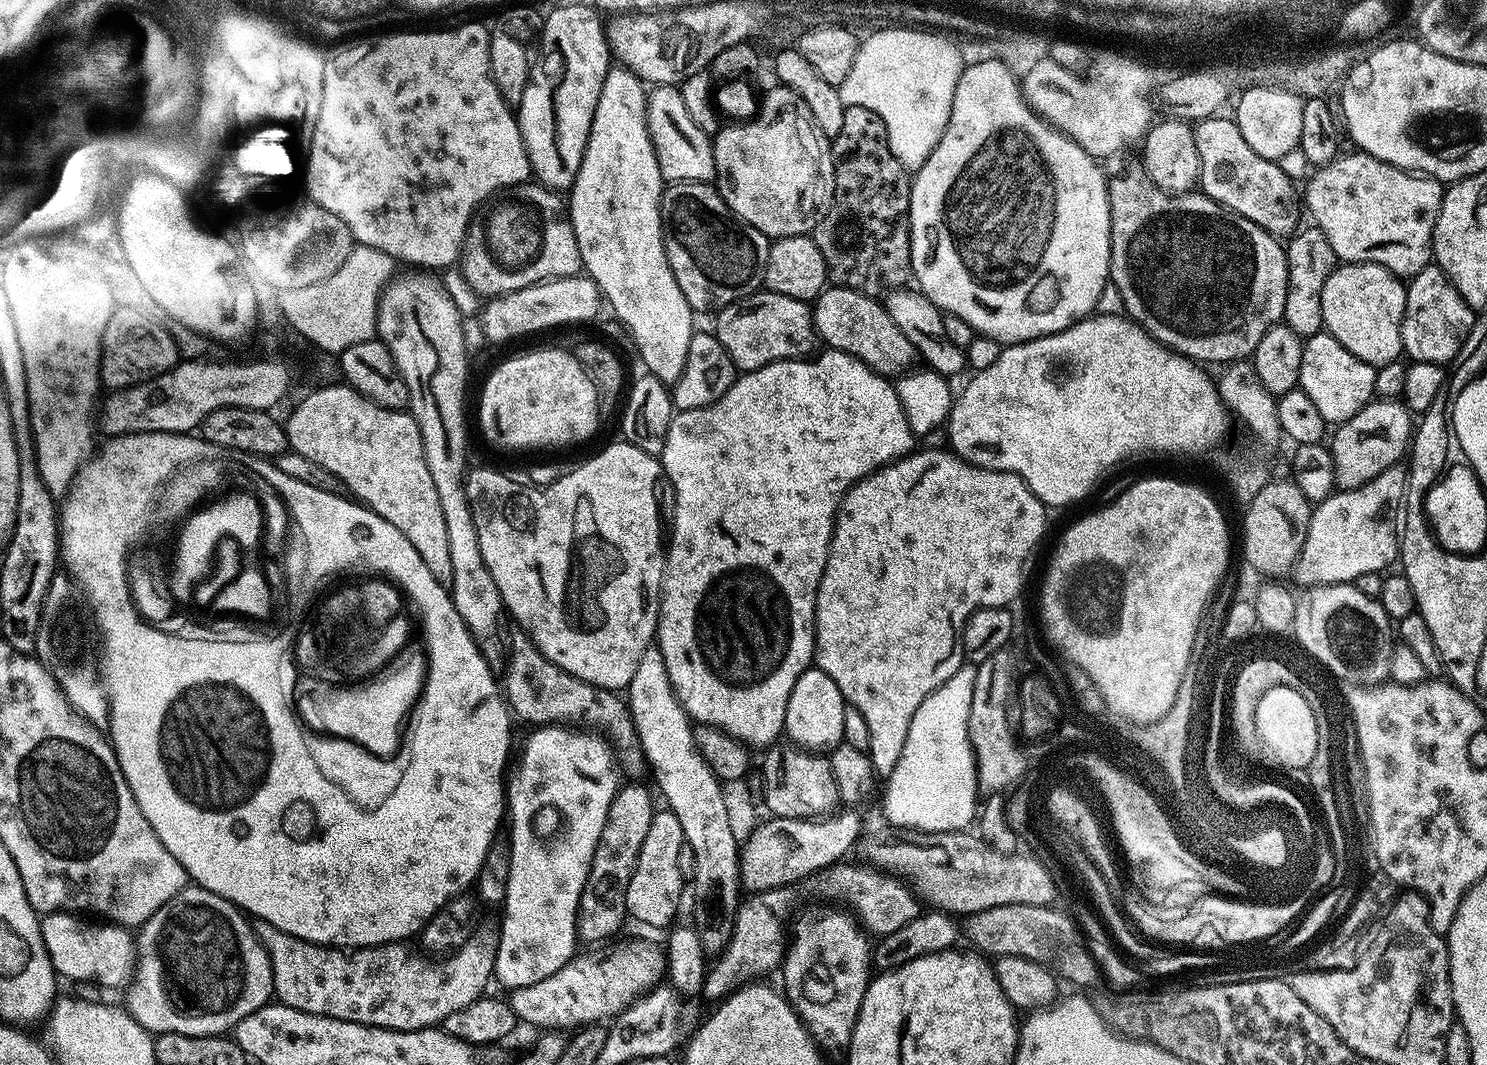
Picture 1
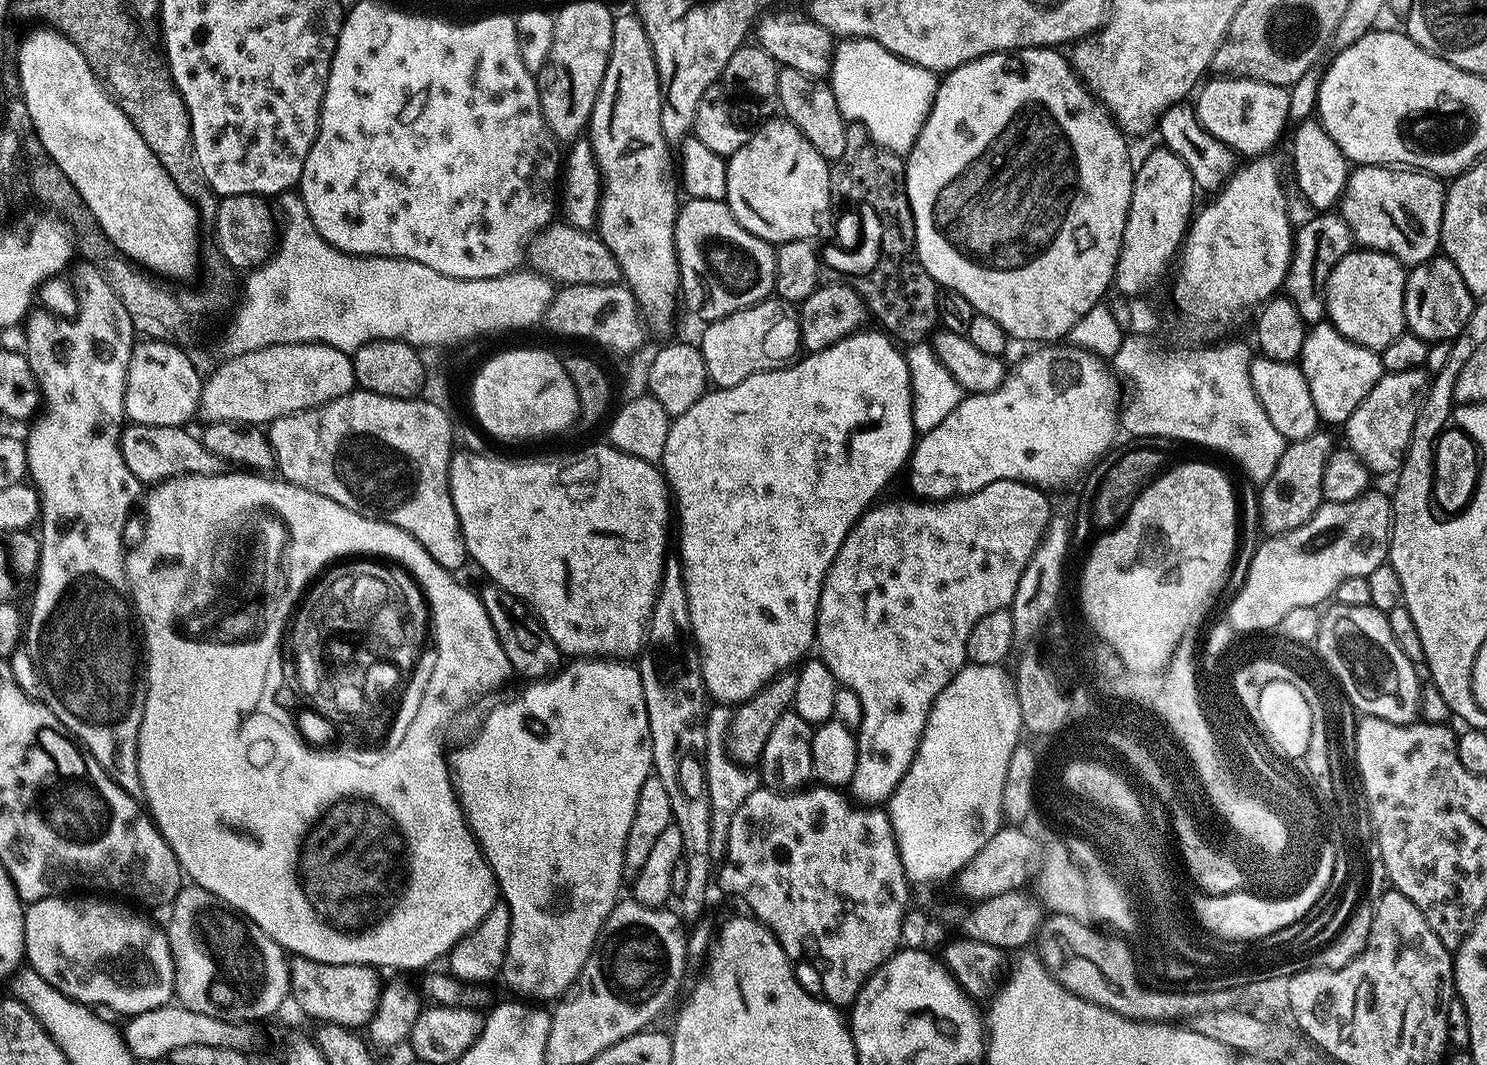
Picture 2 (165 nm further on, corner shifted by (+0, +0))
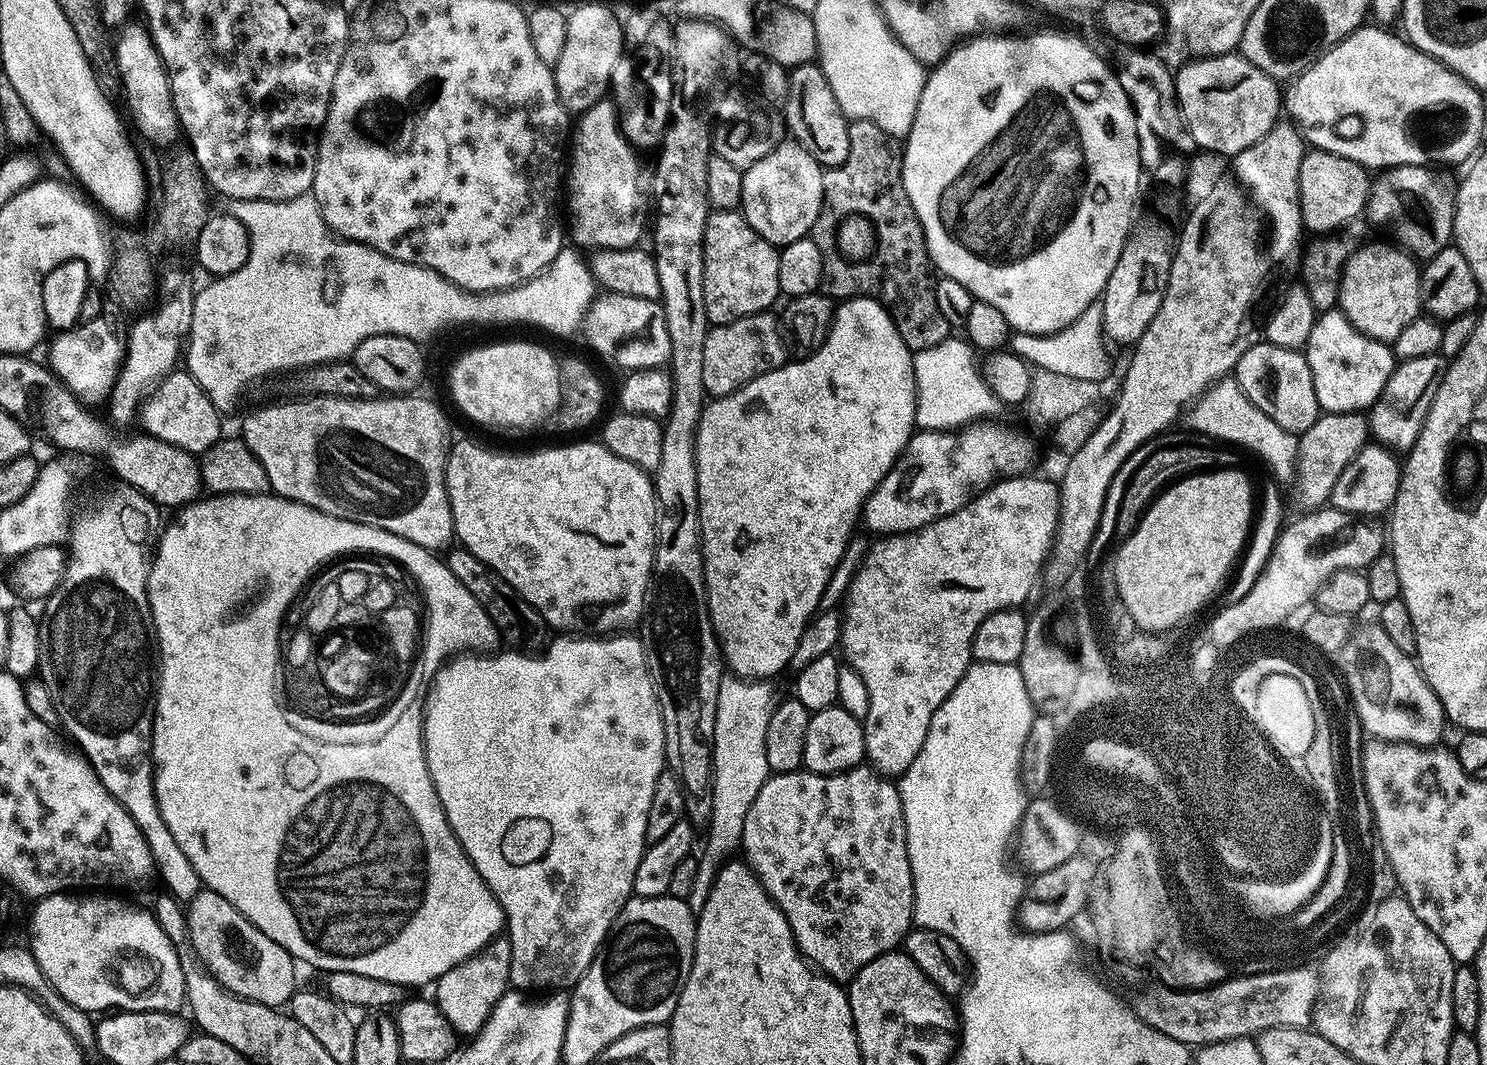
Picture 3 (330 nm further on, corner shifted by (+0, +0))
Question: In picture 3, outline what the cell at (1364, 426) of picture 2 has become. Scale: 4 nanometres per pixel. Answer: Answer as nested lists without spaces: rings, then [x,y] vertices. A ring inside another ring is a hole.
[[[1440,354],[1397,363],[1394,371],[1388,375],[1382,394],[1372,403],[1367,413],[1370,432],[1375,443],[1393,450],[1417,447],[1420,431],[1426,422],[1430,406],[1436,400],[1436,391],[1439,390],[1445,373],[1446,360]]]

